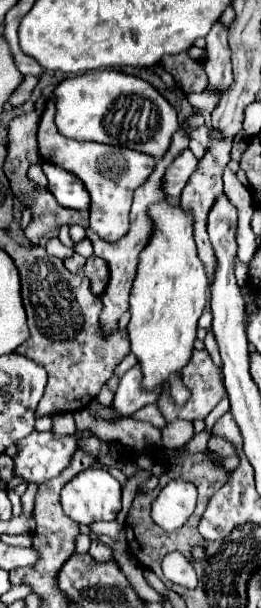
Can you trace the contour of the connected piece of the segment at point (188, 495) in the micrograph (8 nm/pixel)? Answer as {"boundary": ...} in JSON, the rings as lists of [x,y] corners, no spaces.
{"boundary":[[[169,481],[153,501],[153,521],[165,531],[175,531],[191,517],[195,503],[197,489],[193,483]]]}

